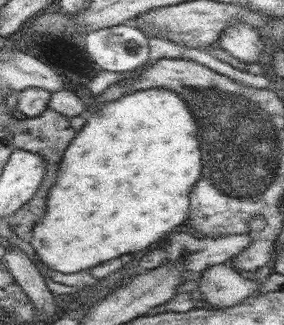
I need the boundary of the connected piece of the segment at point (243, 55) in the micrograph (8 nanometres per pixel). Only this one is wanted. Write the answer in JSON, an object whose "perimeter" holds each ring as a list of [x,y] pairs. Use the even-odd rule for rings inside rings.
{"perimeter":[[[234,23],[226,31],[222,31],[218,45],[246,65],[256,63],[266,46],[262,42],[259,30],[246,23]]]}

